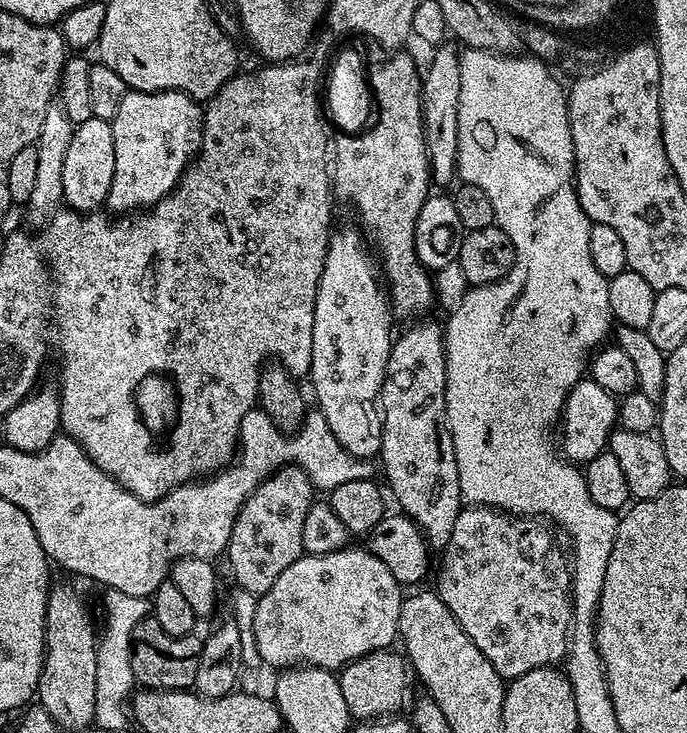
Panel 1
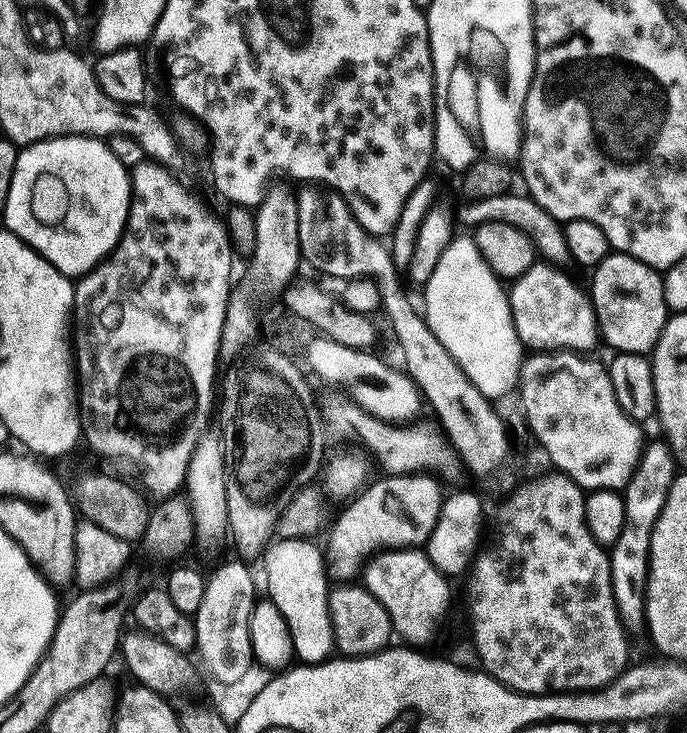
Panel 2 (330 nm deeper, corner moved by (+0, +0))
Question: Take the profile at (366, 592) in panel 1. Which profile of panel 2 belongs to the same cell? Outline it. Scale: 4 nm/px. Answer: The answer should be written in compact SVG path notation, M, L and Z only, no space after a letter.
M373 483L365 487L365 492L361 494L360 500L356 500L340 517L331 525L332 533L328 536L328 546L326 545L326 563L331 575L344 576L340 578L352 578L361 571L362 565L369 558L377 555L381 550L412 550L419 542L427 541L435 524L384 524L384 512L380 512L380 488L376 488Z

